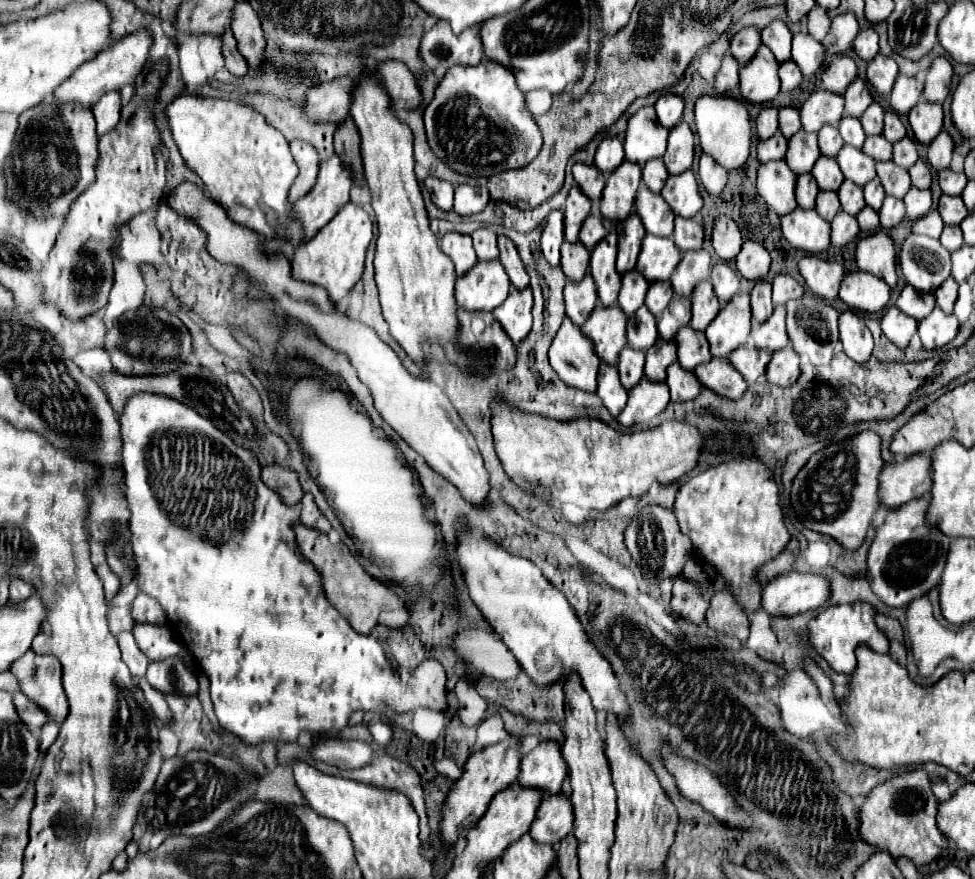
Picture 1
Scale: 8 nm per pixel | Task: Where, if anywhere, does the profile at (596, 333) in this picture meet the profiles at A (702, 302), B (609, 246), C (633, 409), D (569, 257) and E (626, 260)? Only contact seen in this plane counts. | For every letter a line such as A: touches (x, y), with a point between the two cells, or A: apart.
A: apart
B: touches (606, 306)
C: apart
D: apart
E: apart

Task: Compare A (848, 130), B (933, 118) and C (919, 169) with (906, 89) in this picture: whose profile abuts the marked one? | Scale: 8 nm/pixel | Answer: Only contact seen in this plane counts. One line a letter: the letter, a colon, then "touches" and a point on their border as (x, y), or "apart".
A: apart
B: touches (912, 107)
C: apart

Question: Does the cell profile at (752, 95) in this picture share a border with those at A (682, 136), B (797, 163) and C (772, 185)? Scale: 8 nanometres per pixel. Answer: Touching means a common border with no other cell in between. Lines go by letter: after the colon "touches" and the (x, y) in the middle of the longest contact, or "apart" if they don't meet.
A: apart
B: apart
C: apart

